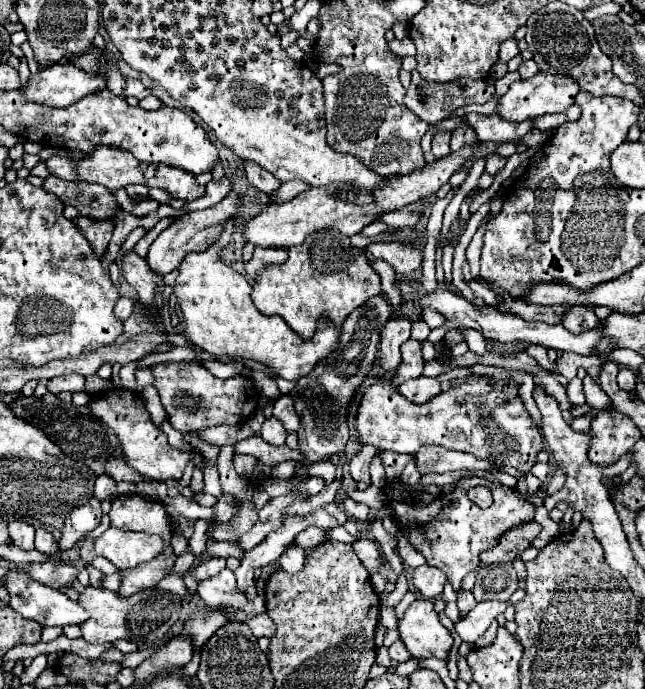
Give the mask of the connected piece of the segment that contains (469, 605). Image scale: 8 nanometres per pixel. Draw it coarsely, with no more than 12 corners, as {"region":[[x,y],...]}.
{"region":[[458,592],[458,610],[462,614],[476,606],[472,592]]}

